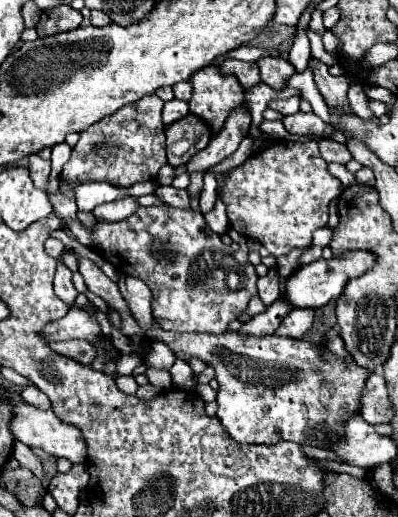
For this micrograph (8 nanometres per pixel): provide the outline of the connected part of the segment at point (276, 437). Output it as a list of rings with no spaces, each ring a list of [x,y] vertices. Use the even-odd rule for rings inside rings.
[[[86,258],[78,260],[88,290],[104,298],[104,302],[120,314],[124,336],[132,338],[140,334],[150,342],[162,342],[178,360],[188,362],[190,358],[198,358],[216,370],[216,378],[220,382],[220,396],[216,398],[218,418],[236,442],[276,444],[290,440],[298,444],[314,444],[306,436],[308,428],[326,428],[330,432],[330,442],[334,442],[342,434],[342,424],[358,412],[362,384],[370,372],[358,368],[352,360],[344,364],[330,352],[320,356],[322,346],[312,346],[304,340],[280,338],[276,334],[244,336],[232,330],[224,330],[218,336],[208,332],[188,334],[164,330],[158,320],[152,320],[150,328],[142,328],[132,316],[116,282],[112,282],[94,262]]]

